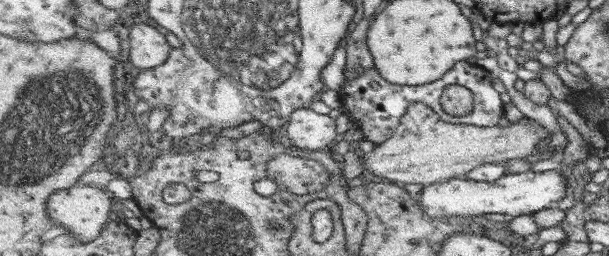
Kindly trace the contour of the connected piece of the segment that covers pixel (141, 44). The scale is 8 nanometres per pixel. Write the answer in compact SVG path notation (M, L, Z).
M135 24L130 31L129 60L134 67L148 70L163 65L171 54L167 37L149 24Z

